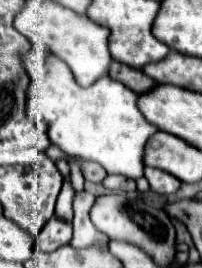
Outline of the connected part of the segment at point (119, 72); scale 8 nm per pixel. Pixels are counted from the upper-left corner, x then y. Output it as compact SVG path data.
M112 62L112 68L108 68L108 76L112 80L122 82L126 88L130 88L136 94L144 94L152 86L156 86L156 82L150 76L146 76L144 72L140 72L136 68L130 68L126 64L120 64L120 62Z

